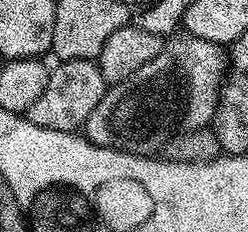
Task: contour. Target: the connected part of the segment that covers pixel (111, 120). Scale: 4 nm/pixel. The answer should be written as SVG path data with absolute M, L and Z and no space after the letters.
M186 32L168 37L163 51L137 68L124 82L114 83L85 123L85 137L95 146L131 153L152 153L174 134L212 125L219 88L229 65L224 47Z

